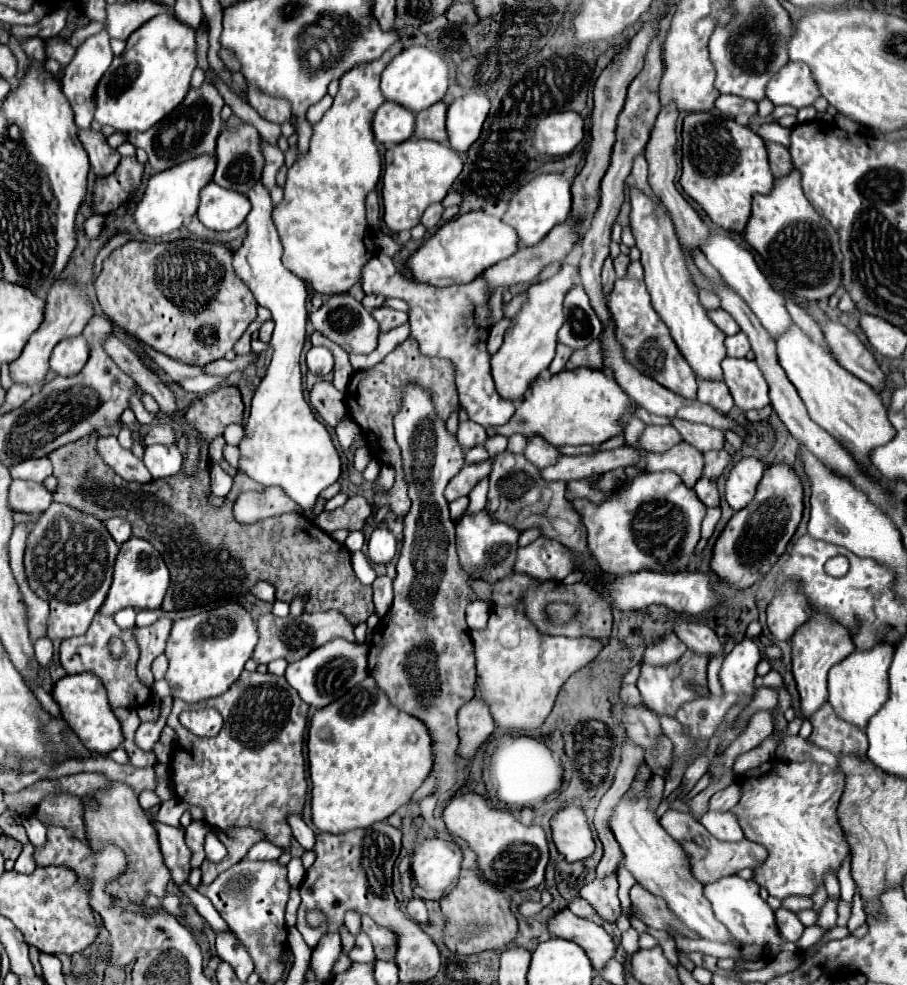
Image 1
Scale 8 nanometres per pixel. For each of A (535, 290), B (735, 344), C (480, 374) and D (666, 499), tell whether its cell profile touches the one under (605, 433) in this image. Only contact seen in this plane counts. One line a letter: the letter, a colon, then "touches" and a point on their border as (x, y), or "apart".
A: touches (530, 386)
B: apart
C: touches (510, 417)
D: apart

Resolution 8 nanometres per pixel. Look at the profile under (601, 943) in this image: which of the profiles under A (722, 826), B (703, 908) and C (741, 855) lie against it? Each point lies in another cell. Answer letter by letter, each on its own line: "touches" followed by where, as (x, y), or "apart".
A: apart
B: apart
C: apart

